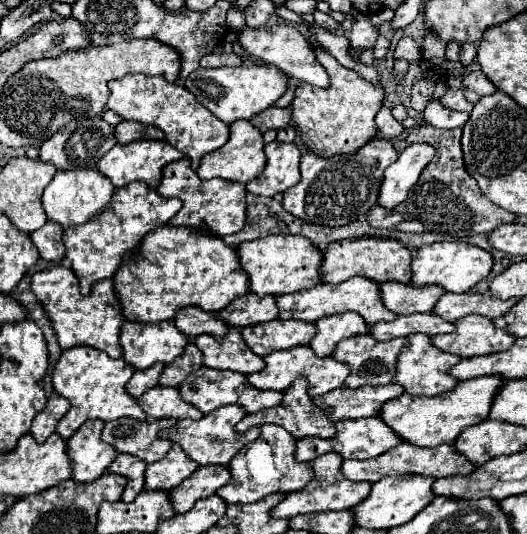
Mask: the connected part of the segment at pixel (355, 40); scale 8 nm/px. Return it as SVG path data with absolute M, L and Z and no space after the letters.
M358 18L352 26L352 32L350 32L350 48L348 48L348 54L354 62L360 60L360 54L364 50L370 50L374 48L378 40L378 30L368 22L368 18Z

